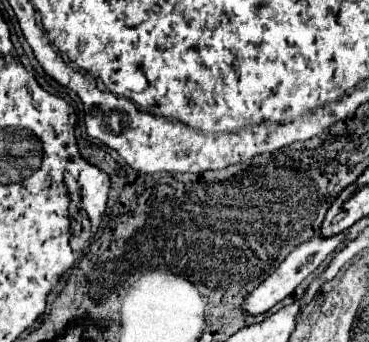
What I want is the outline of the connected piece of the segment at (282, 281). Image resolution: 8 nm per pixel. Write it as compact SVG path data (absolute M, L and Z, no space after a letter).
M344 232L338 234L338 236L332 236L332 238L320 238L320 234L314 234L308 242L300 244L294 252L290 252L290 254L286 256L286 260L284 260L254 292L250 292L250 294L246 296L246 300L242 302L242 310L244 310L248 316L258 316L258 314L268 312L274 304L278 304L278 302L284 300L286 296L292 296L294 290L296 290L296 286L298 286L302 280L306 280L306 278L324 262L324 258L326 258L328 254L332 254L332 252L342 244L342 238L344 238L344 236L346 236Z

